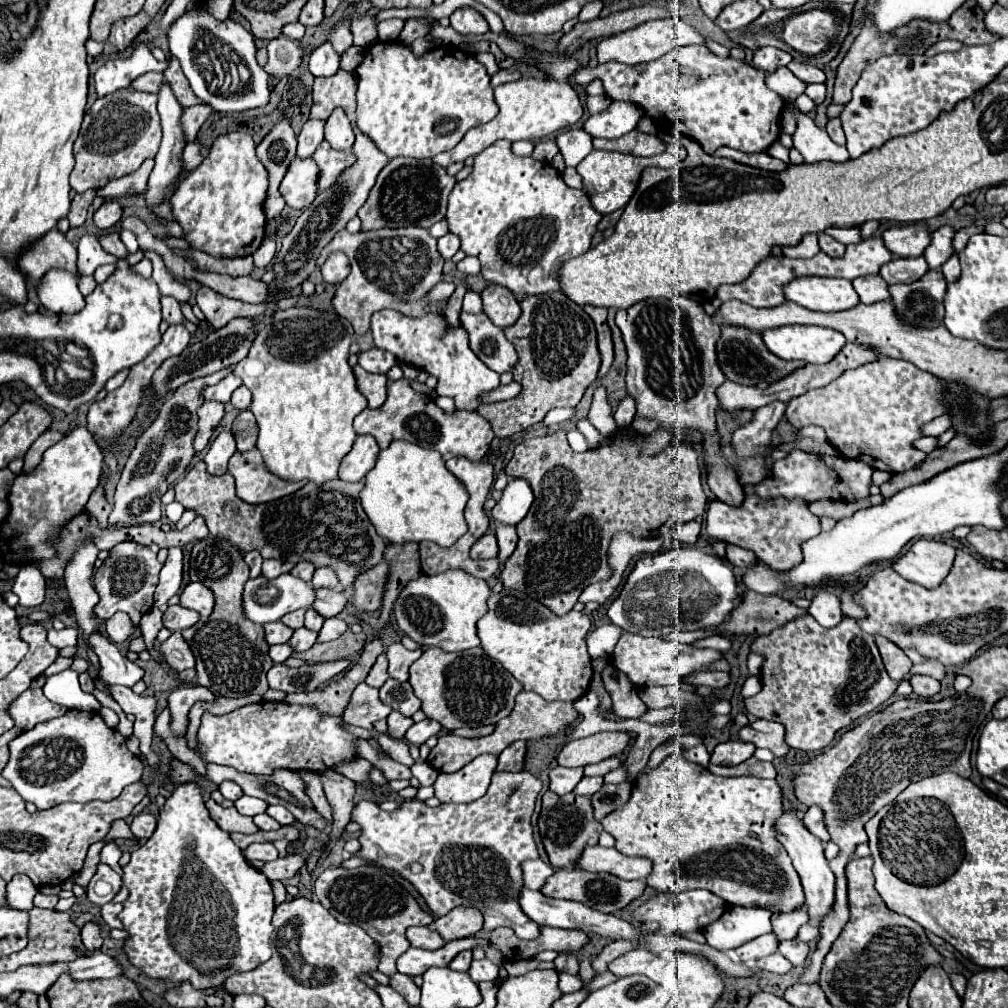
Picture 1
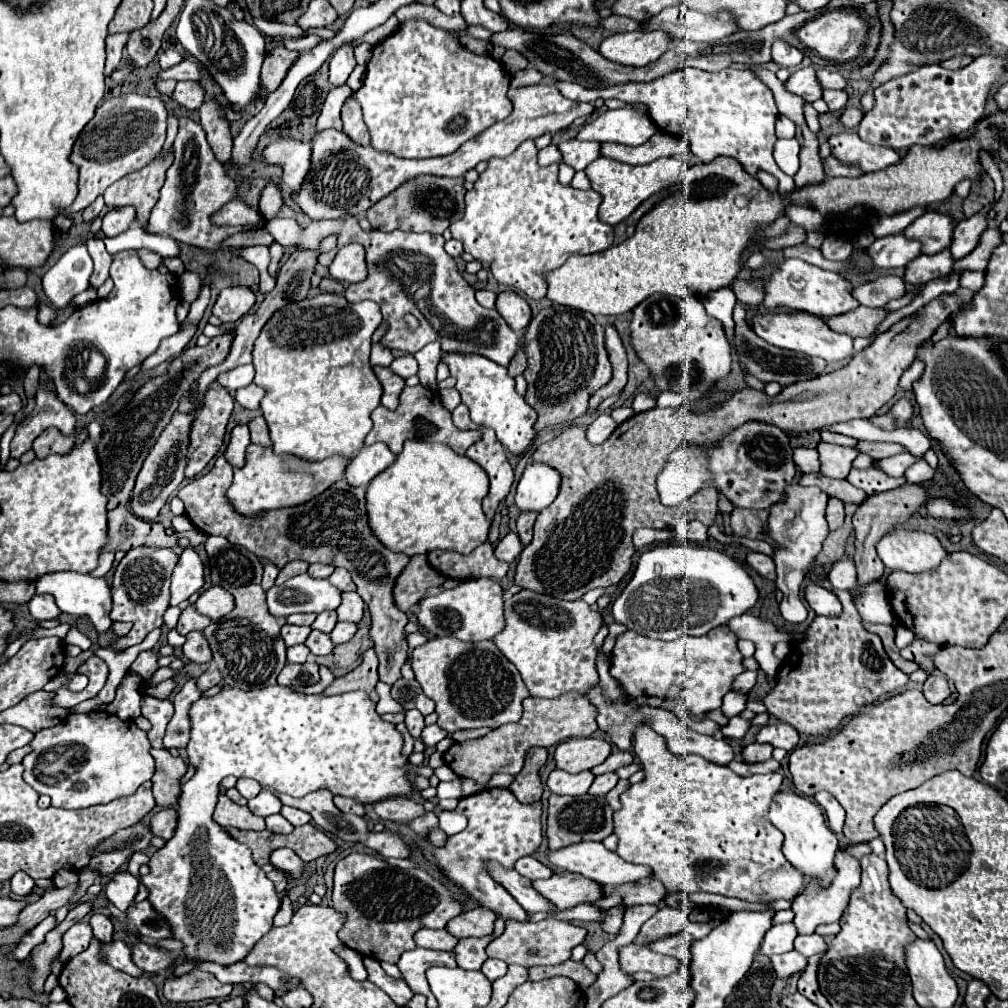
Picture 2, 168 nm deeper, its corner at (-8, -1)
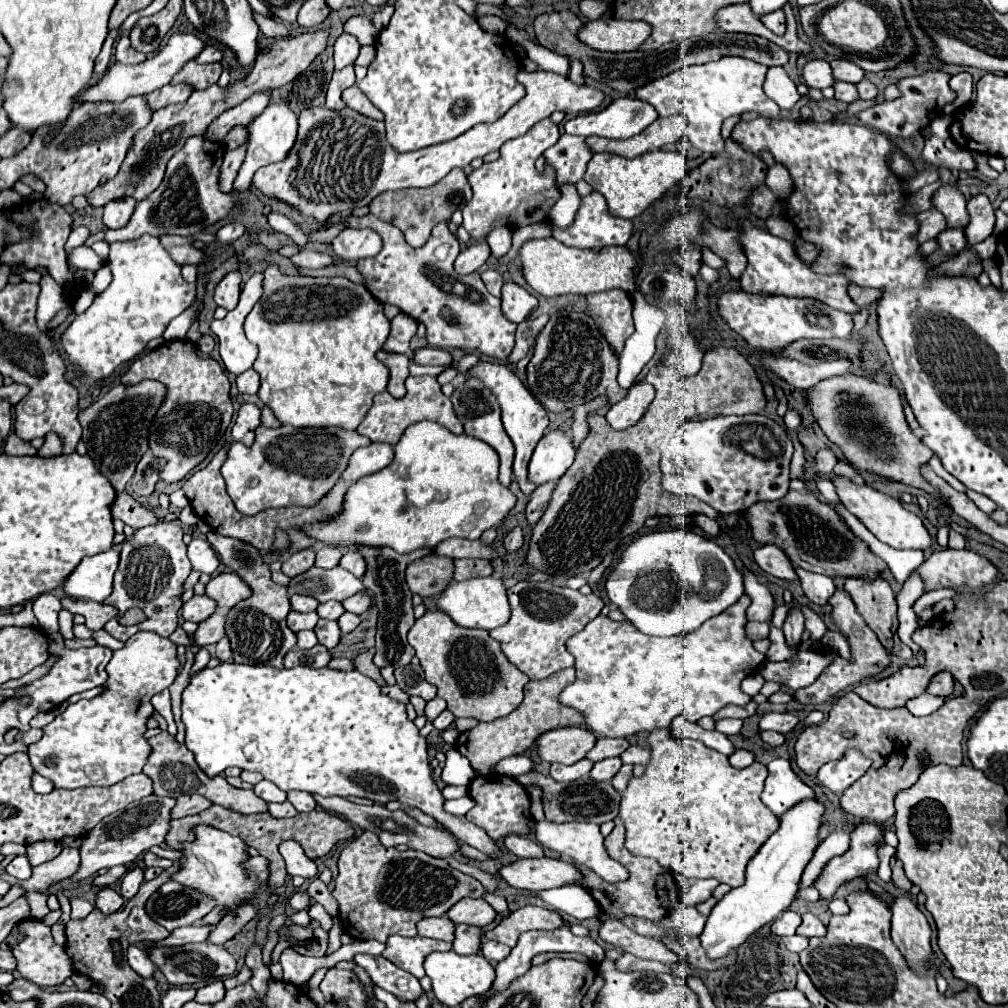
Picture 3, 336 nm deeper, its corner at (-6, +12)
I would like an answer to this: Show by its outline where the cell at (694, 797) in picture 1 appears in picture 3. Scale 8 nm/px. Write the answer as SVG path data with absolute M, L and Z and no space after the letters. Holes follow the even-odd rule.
M656 728L654 732L648 734L646 742L652 750L652 756L646 764L646 772L642 776L632 776L632 780L628 782L628 788L622 792L622 802L620 802L620 812L618 812L618 818L622 820L622 824L626 828L626 848L636 856L654 858L662 868L682 874L686 878L716 878L718 882L724 882L728 886L742 886L746 864L756 856L760 846L780 828L780 820L776 816L772 816L772 812L768 812L768 808L764 808L764 804L760 800L760 792L764 790L764 780L766 780L766 766L760 762L754 762L754 764L738 770L738 768L730 766L728 756L724 756L712 748L704 748L704 744L700 744L698 740L674 738L670 728Z

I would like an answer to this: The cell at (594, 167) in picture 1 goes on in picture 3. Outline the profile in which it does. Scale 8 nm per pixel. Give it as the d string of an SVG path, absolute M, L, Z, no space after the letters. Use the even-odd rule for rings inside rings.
M652 150L638 158L622 158L618 154L600 152L588 162L584 180L606 198L608 212L618 218L634 218L654 200L658 200L666 190L676 186L686 174L686 158L678 150Z

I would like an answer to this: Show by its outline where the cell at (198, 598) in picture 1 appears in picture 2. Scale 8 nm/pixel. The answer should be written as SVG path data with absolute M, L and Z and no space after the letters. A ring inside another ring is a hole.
M214 585L214 587L206 589L206 591L198 597L196 609L198 609L202 615L210 617L212 621L218 621L218 619L222 619L224 615L228 615L228 613L234 609L234 597L232 597L226 589Z

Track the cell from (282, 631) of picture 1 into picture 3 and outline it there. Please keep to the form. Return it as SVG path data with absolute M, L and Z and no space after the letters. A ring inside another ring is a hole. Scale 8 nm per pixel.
M292 610L292 612L288 614L286 622L288 622L288 628L290 628L292 632L310 630L310 628L314 628L314 626L316 626L316 622L318 622L318 614L316 614L316 612L300 614L300 612L294 612L294 610Z

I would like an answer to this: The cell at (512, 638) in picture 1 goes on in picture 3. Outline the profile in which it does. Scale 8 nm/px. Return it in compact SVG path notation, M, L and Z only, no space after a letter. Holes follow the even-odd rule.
M524 580L508 588L506 594L510 600L512 616L504 626L492 630L490 636L500 642L502 652L508 656L508 660L516 664L530 680L542 680L552 676L554 672L574 666L574 656L566 650L566 642L600 614L604 602L596 594L584 596L578 590L556 586L548 580Z

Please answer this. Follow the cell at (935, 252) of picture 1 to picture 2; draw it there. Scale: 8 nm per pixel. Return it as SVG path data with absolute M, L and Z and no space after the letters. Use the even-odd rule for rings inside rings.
M984 207L982 211L978 211L970 219L964 219L964 221L960 221L956 225L956 229L954 229L954 241L950 245L952 257L962 259L962 257L966 257L980 243L980 235L988 227L988 211L990 209Z

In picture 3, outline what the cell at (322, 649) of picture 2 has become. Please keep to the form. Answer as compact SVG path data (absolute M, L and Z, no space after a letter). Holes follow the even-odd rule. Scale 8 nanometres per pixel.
M322 618L318 620L314 632L316 632L316 636L318 636L318 642L320 642L322 646L326 646L328 650L334 648L334 646L338 644L340 636L342 636L342 632L340 632L340 628L338 628L338 624L336 624L334 620L322 620Z

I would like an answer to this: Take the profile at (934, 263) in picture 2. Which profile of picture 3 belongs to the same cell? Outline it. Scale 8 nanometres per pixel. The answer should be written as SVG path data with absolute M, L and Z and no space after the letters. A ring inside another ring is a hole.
M944 230L944 232L940 232L936 236L936 242L938 242L938 248L946 256L962 252L966 248L966 240L964 240L964 232L962 230Z

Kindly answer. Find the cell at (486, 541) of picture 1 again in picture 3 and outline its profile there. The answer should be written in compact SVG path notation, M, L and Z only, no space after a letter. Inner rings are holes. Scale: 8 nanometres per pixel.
M520 526L512 528L512 530L506 534L506 538L504 538L504 546L506 546L508 552L518 550L518 548L522 546L522 542L524 542L524 538L522 538L522 528L520 528Z

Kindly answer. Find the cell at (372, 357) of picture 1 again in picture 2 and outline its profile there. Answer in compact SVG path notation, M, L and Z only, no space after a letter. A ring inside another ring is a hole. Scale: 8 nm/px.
M402 355L402 357L396 357L396 359L392 361L390 369L392 369L394 373L398 373L400 377L408 379L408 377L412 377L412 375L418 373L418 361L416 361L412 355Z

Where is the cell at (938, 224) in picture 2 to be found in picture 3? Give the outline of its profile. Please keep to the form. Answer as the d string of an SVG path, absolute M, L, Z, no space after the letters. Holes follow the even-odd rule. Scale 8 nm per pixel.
M940 186L940 190L936 190L932 196L932 208L944 214L948 228L964 228L964 224L968 224L966 200L958 188Z

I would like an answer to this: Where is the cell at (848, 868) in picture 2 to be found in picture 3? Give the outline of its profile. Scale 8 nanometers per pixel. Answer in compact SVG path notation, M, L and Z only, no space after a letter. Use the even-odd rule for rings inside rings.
M858 824L850 834L850 848L844 854L830 858L816 878L814 888L820 892L820 898L828 900L844 882L874 874L878 870L876 848L880 842L882 830L878 824Z

